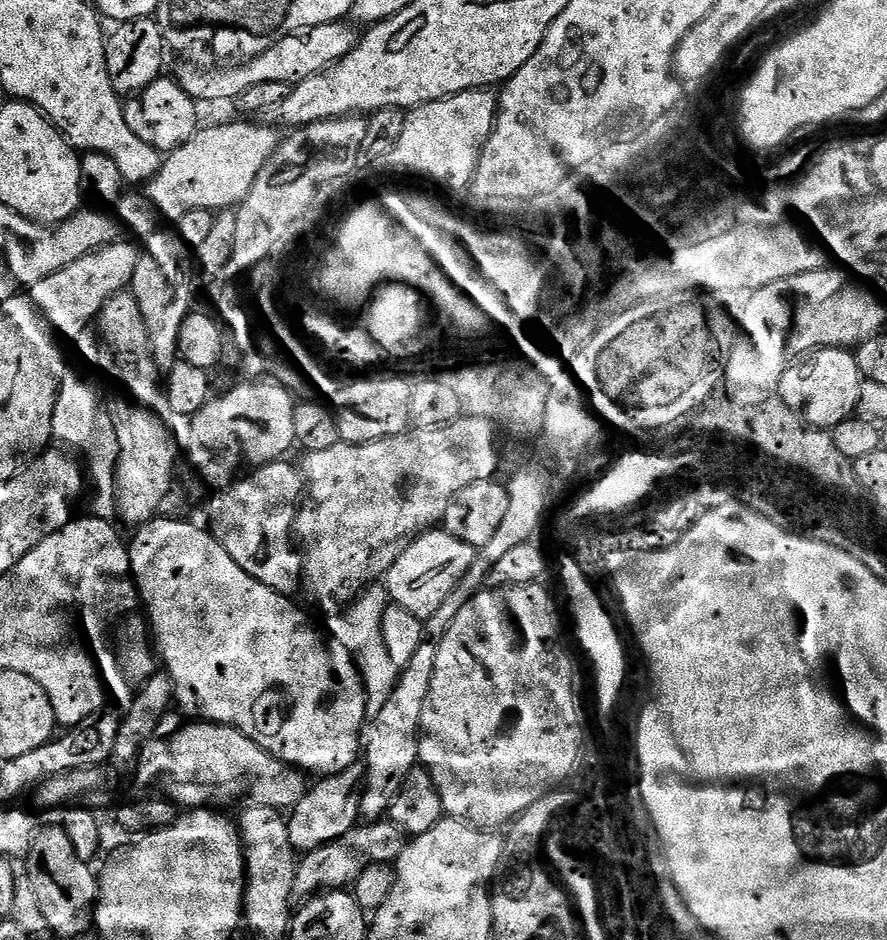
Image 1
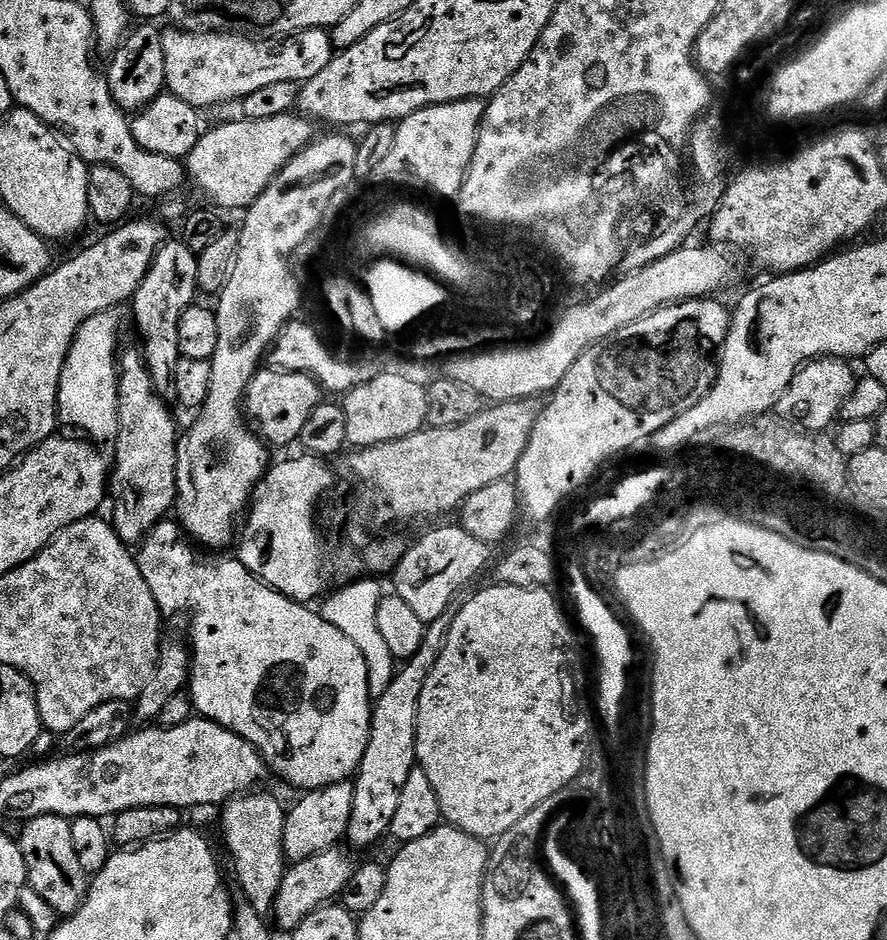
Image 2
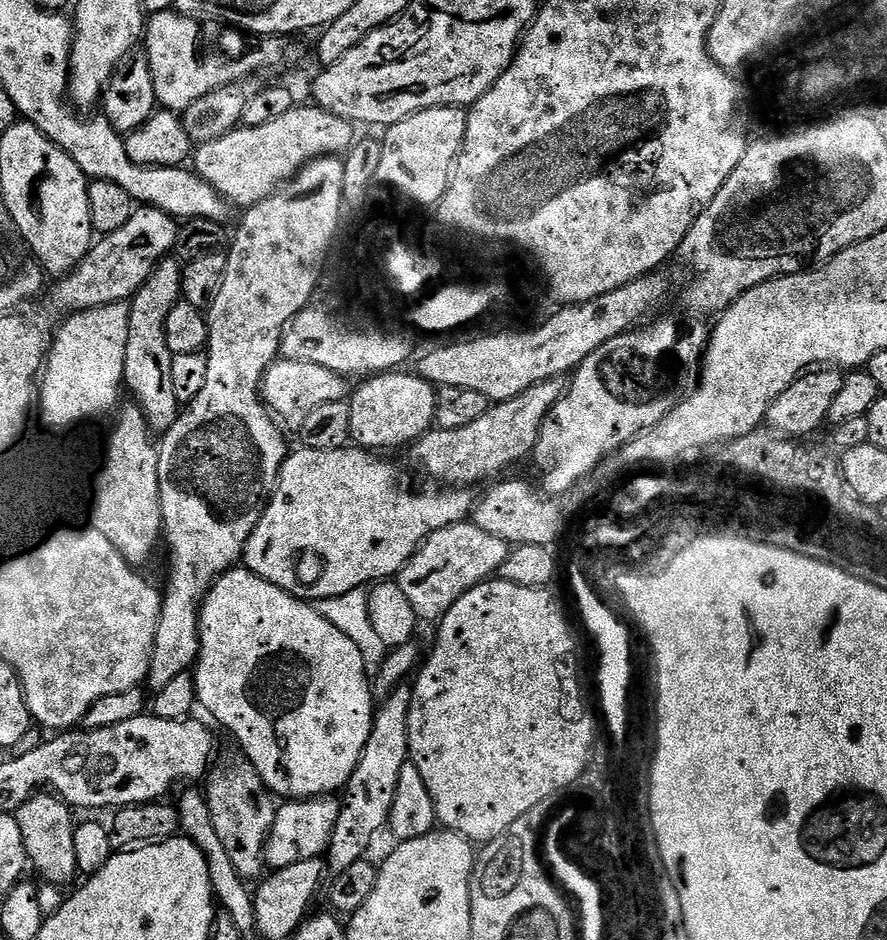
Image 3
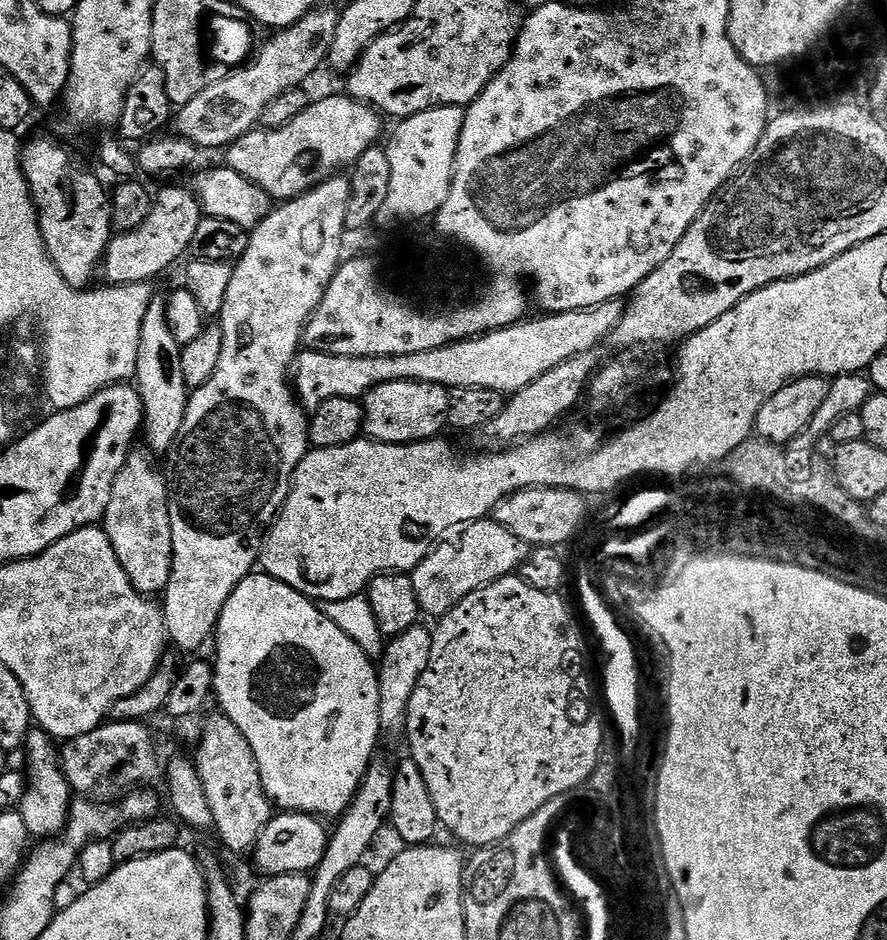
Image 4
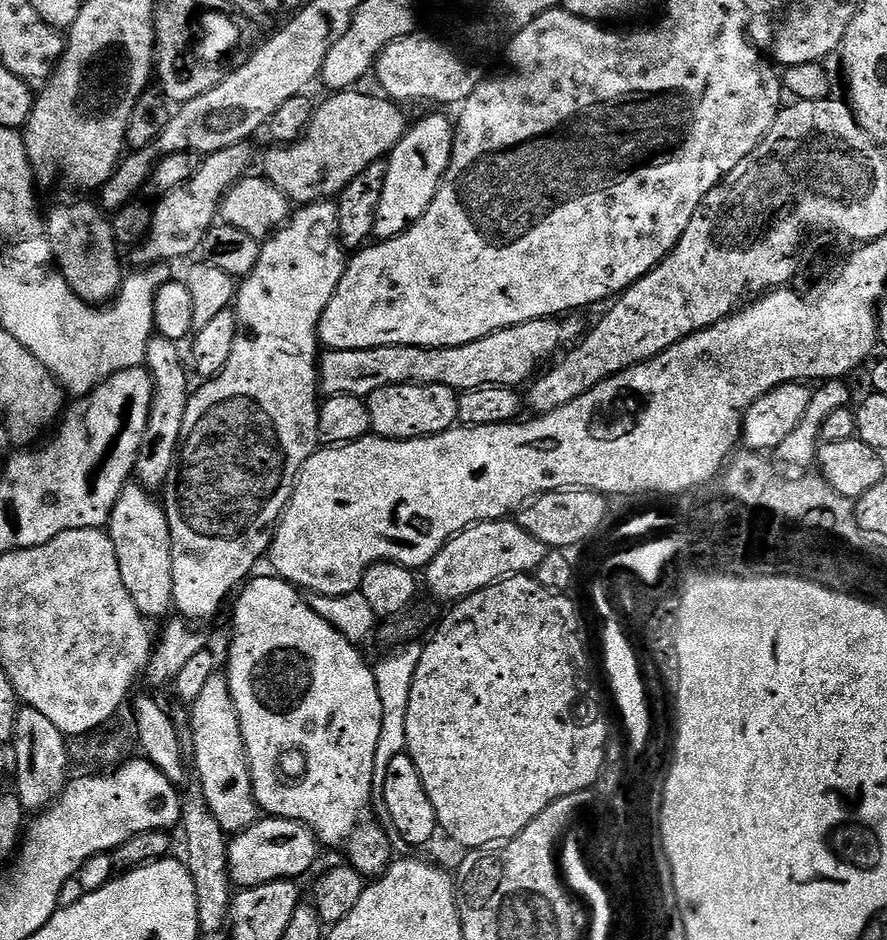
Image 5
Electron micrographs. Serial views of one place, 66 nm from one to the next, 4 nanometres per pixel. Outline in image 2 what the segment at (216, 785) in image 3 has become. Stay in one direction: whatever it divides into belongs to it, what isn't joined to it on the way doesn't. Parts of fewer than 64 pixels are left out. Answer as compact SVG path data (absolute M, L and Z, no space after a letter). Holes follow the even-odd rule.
M270 793L241 794L223 805L220 824L224 827L224 844L232 855L236 867L236 880L240 883L243 899L253 904L263 914L272 912L282 878L286 871L284 855L285 805L280 805Z

